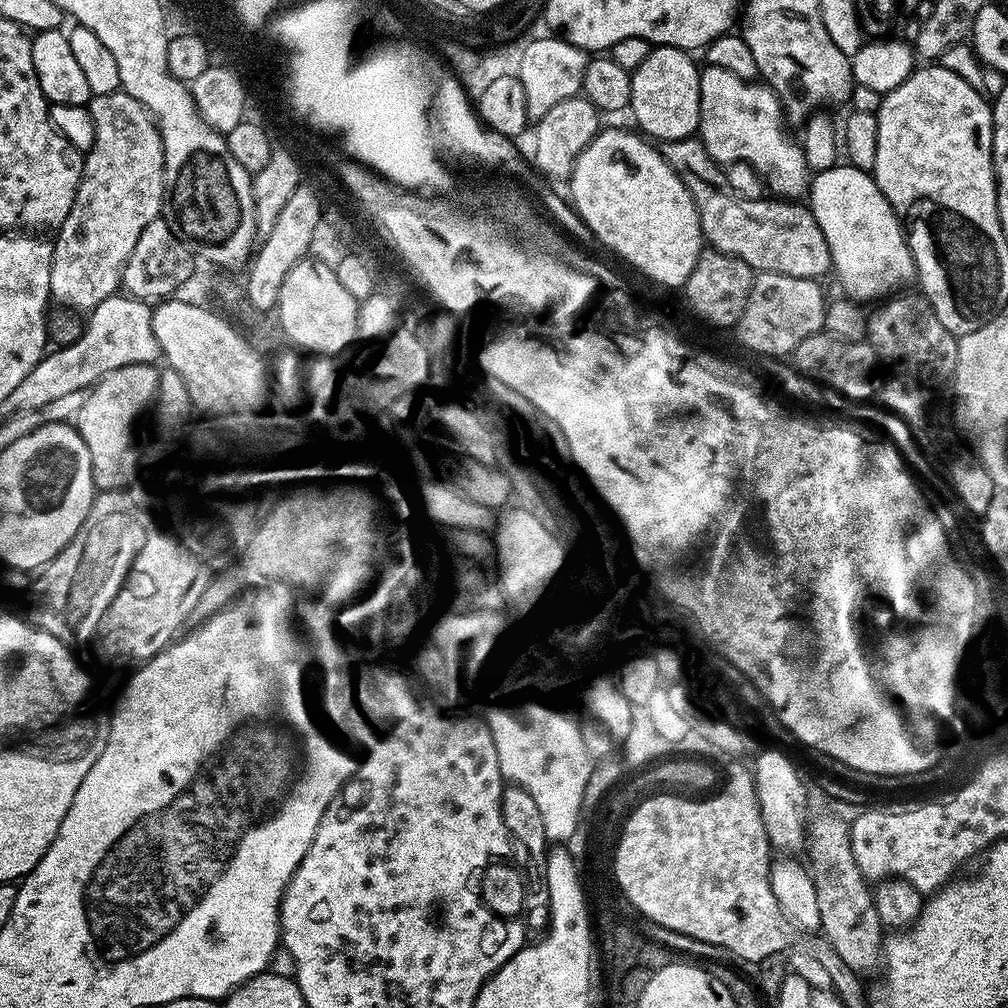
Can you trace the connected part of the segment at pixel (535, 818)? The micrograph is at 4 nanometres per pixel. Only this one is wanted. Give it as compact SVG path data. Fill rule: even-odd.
M509 783L502 794L502 822L506 822L506 834L512 843L512 858L524 883L524 911L522 919L529 933L540 934L548 926L548 887L546 886L546 862L550 841L542 814L534 798L522 790L522 786Z

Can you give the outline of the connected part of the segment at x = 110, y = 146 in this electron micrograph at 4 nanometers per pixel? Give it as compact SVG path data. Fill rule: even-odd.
M123 90L93 96L86 107L94 124L94 142L91 150L83 153L82 178L70 214L55 233L50 270L51 299L64 307L61 309L76 314L87 314L98 302L117 295L122 270L130 254L134 254L142 230L158 219L164 206L164 147L156 121Z

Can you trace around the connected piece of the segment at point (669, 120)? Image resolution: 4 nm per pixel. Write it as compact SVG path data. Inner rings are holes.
M656 46L649 51L646 62L632 72L630 82L630 113L636 119L635 127L645 137L656 142L681 140L687 136L696 136L700 127L700 74L701 69L691 60L683 48L665 48Z

